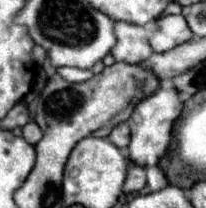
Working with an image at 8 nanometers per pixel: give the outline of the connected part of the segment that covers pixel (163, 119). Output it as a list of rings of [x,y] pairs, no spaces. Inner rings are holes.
[[[161,87],[157,89],[155,95],[143,99],[131,119],[127,121],[131,127],[131,143],[129,143],[129,161],[135,161],[137,165],[143,167],[153,167],[161,161],[161,157],[165,155],[169,143],[171,143],[171,131],[173,131],[173,123],[177,121],[179,113],[183,109],[183,103],[179,101],[179,95],[175,89],[171,87]]]

